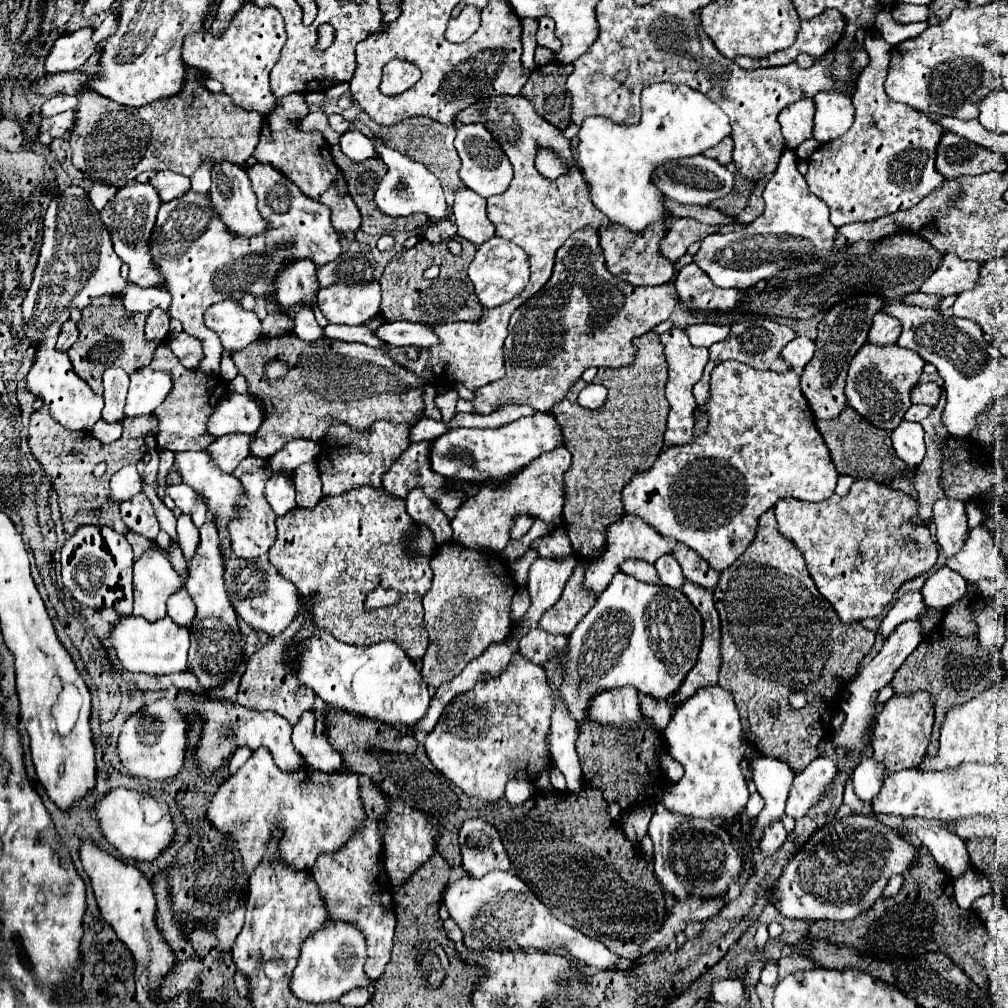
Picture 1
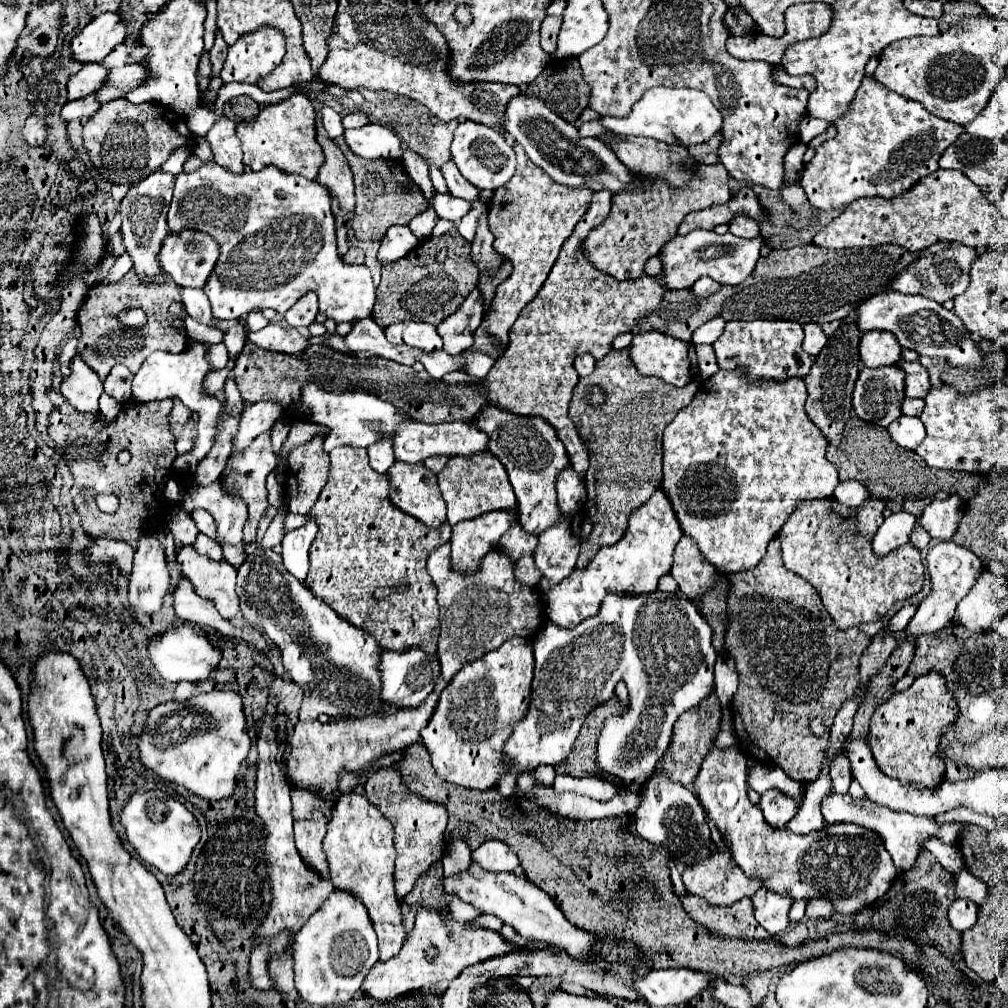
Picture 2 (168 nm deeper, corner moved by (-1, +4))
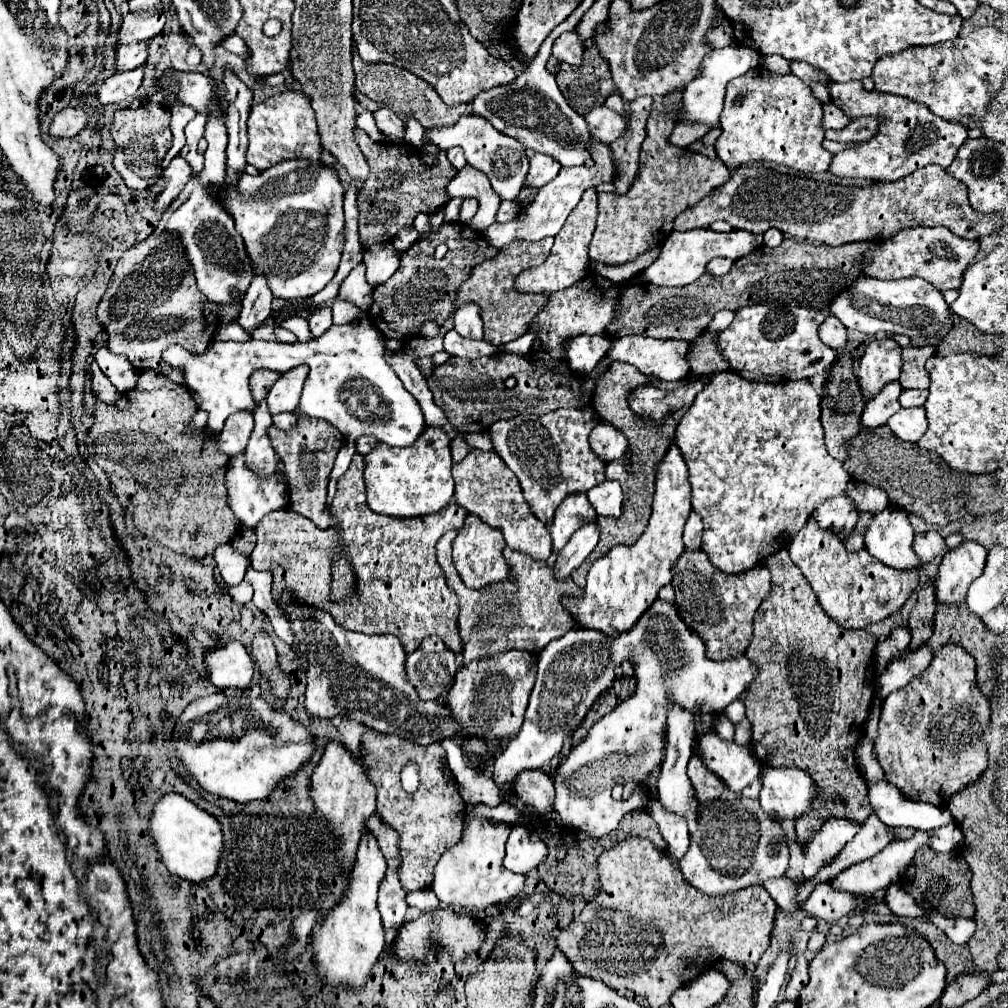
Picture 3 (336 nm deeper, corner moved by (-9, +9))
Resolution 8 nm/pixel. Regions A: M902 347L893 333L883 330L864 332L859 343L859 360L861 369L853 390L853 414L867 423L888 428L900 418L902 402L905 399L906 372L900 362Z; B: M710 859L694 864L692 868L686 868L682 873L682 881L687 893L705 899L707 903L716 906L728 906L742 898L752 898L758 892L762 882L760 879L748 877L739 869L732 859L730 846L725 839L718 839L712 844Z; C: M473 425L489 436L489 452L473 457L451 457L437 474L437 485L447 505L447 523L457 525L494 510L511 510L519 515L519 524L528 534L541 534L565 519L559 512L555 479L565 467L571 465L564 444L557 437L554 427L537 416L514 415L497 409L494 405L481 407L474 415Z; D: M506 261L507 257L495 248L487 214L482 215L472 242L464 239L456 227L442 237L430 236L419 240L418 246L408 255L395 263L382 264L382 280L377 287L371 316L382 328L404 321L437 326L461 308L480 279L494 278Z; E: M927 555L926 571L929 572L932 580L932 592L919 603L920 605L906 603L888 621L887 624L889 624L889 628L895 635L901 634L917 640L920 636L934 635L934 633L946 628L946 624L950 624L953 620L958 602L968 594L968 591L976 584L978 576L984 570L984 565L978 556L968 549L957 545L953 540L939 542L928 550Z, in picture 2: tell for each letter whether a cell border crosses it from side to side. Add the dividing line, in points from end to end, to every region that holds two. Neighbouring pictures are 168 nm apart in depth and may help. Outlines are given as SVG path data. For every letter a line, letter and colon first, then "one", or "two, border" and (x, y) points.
A: two, border (899, 363), (884, 364), (880, 367), (862, 365)
B: one
C: two, border (489, 452), (501, 462), (507, 472), (507, 479), (515, 496), (515, 508)
D: two, border (471, 242), (471, 261), (481, 278)
E: two, border (919, 605), (909, 619), (901, 633)

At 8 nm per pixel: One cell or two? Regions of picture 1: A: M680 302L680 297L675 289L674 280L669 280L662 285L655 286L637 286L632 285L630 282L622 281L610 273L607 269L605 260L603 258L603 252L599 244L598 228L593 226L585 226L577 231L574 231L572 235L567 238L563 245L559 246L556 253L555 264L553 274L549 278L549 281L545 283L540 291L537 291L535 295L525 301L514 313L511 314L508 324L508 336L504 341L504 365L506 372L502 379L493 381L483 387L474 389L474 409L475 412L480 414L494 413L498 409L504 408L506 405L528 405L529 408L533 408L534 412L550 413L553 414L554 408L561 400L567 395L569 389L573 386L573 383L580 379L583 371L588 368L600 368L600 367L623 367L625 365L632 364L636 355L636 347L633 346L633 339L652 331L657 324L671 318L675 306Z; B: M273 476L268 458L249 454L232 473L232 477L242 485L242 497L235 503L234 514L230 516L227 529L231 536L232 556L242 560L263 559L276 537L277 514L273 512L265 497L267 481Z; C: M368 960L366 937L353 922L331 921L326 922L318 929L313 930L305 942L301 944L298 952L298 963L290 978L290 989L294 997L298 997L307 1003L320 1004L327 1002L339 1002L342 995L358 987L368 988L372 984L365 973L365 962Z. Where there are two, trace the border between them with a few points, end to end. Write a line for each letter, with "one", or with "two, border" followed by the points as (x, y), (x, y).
A: one
B: one
C: one

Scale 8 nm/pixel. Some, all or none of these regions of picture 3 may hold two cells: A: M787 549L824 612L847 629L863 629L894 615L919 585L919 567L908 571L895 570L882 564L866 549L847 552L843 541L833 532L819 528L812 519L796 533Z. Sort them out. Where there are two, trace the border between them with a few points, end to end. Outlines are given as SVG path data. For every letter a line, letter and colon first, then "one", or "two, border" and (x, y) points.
A: one

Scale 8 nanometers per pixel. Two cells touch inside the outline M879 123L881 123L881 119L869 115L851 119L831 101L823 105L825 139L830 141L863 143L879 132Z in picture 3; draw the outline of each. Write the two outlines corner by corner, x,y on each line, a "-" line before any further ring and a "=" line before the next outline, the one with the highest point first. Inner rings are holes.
827,102
823,105
823,128
842,130
846,125
852,123
853,119
835,106
833,102
=
861,116
859,119
853,119
852,123
842,130
825,129
825,139
841,143
863,143
879,132
879,123
881,119
875,116

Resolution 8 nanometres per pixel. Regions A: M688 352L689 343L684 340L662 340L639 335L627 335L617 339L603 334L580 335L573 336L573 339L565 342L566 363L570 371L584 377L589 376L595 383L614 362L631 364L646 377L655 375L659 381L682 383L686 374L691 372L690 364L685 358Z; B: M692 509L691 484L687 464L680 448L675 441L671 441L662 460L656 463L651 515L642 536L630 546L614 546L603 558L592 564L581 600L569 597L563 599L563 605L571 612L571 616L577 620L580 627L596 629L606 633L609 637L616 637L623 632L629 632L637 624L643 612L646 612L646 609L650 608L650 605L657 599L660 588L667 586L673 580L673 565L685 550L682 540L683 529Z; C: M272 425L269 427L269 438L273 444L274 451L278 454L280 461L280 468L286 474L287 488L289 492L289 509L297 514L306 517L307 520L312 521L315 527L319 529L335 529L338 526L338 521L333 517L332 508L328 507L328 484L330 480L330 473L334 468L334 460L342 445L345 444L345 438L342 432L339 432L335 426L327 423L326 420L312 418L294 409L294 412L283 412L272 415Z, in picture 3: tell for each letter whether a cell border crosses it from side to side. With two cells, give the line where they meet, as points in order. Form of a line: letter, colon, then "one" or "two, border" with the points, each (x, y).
A: two, border (611, 339), (605, 355), (589, 372), (589, 375)
B: one
C: two, border (294, 412), (293, 415), (296, 421), (290, 429), (281, 429), (272, 423)

